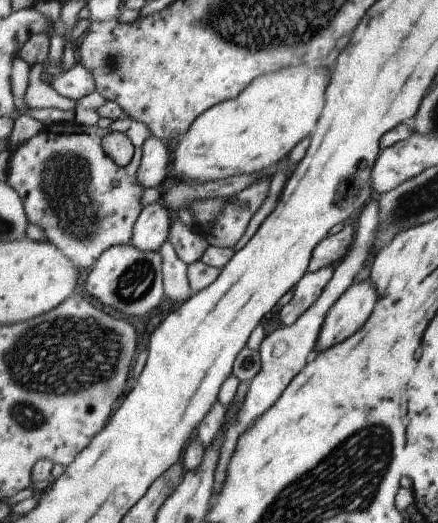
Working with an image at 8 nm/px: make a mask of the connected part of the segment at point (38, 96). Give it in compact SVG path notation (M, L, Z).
M36 69L29 75L29 84L24 93L24 104L29 108L53 107L61 111L77 109L77 100L61 95L52 83L45 83Z

